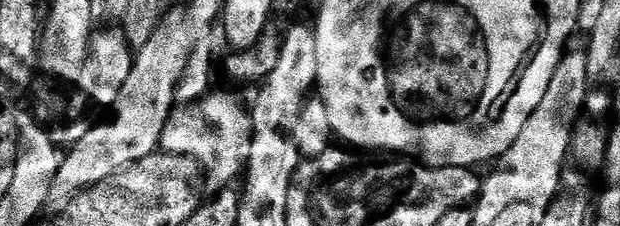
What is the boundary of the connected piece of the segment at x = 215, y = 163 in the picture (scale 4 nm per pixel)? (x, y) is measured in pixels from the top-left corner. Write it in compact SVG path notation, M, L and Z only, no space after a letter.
M210 93L199 105L175 108L162 131L161 148L168 153L184 155L202 166L204 181L211 190L225 189L234 176L245 170L250 159L250 118L242 106L226 93Z

